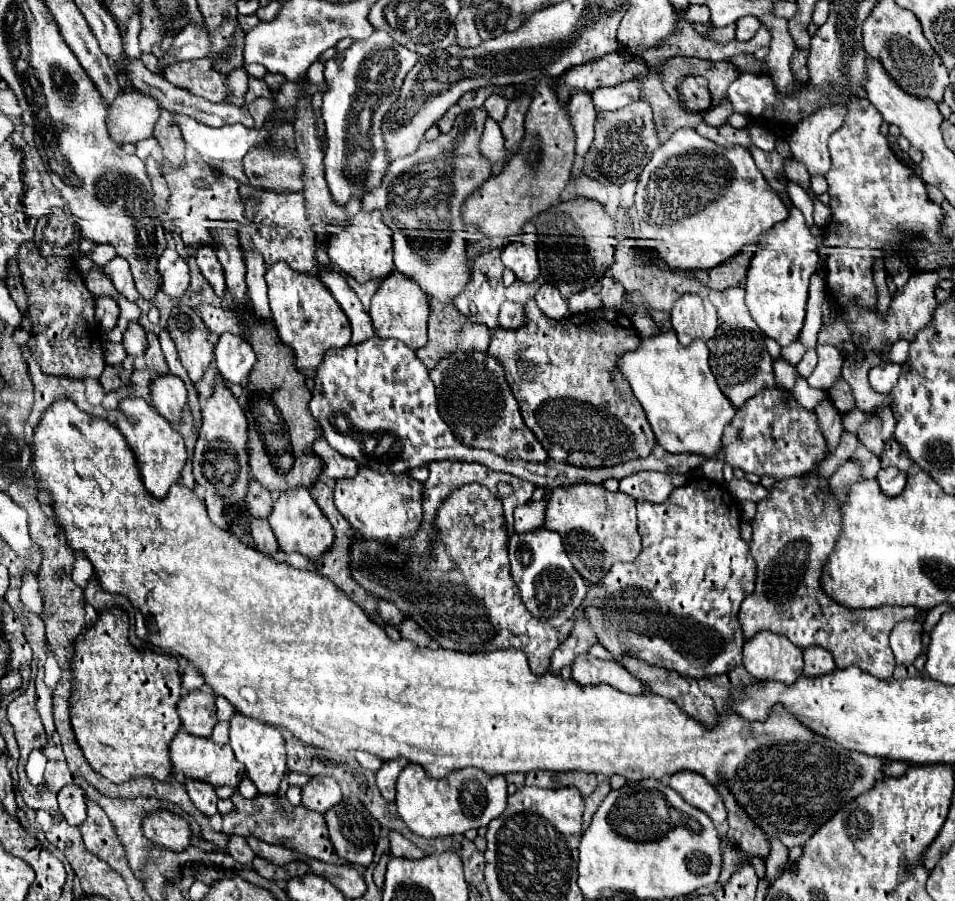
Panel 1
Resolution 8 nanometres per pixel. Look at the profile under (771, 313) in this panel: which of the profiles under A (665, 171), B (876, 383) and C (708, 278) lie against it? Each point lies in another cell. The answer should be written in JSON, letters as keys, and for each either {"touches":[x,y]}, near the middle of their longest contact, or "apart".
{"A":{"touches":[772,226]},"B":"apart","C":{"touches":[749,265]}}

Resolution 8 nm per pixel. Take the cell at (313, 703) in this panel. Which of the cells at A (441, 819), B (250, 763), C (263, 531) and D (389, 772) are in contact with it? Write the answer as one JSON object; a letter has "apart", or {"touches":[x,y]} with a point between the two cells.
{"A":{"touches":[455,771]},"B":{"touches":[256,718]},"C":{"touches":[260,551]},"D":{"touches":[398,757]}}

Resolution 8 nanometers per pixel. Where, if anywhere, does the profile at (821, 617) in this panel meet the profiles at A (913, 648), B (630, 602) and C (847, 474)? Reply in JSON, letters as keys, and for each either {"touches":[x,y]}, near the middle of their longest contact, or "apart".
{"A":{"touches":[891,633]},"B":{"touches":[748,594]},"C":{"touches":[832,492]}}

